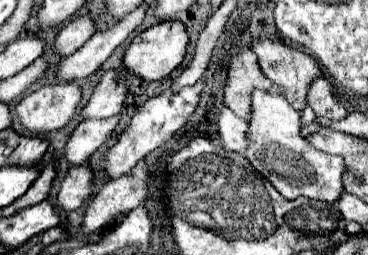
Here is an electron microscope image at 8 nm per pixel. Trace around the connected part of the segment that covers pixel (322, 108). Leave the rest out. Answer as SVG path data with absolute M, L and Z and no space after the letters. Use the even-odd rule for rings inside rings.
M323 76L313 80L313 84L309 86L307 106L313 108L315 116L323 116L323 118L331 118L331 120L341 120L343 116L347 116L351 112L351 108L345 102L337 100L335 88Z

